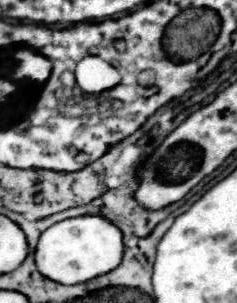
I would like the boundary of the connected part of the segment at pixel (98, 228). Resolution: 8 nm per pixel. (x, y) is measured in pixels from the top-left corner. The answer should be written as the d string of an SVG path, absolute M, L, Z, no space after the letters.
M79 216L61 220L49 226L37 242L35 264L37 270L59 284L79 284L95 276L107 274L119 266L123 258L123 234L115 224L101 216Z

